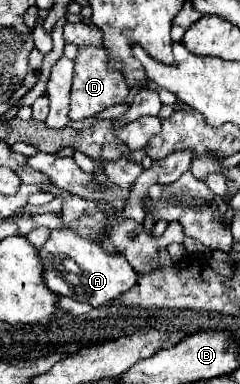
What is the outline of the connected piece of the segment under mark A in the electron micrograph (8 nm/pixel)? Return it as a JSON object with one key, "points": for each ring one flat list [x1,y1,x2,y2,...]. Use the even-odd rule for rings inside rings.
{"points":[[62,225,60,229,50,229,50,235,46,243,38,249,38,255,44,267,42,279,54,293,68,295,76,301,86,301,92,307,100,307,116,299,136,283,136,273,122,255,108,253,98,239,82,237,68,225],[70,263,76,265,76,273,74,265,70,267]]}

